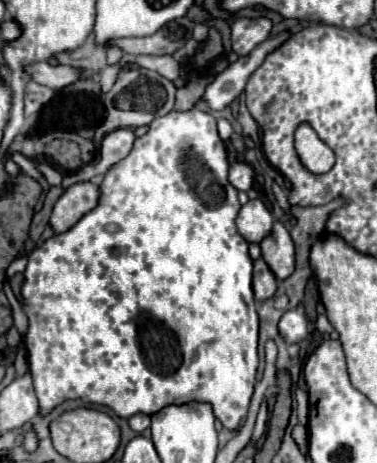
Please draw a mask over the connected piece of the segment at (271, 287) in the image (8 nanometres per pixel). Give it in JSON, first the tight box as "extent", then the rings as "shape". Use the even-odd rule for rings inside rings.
{"extent":[253,259,277,301],"shape":[[[257,259],[255,267],[253,267],[253,293],[255,293],[255,299],[257,301],[267,301],[275,295],[275,289],[277,289],[275,275],[269,271],[269,267],[263,259]]]}

